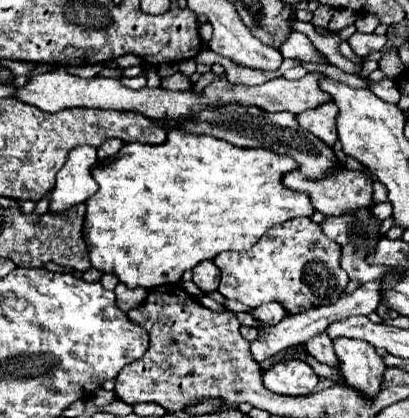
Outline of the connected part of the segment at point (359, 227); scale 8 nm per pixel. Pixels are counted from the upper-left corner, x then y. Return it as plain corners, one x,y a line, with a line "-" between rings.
359,208
357,212
347,212
341,216
327,216
321,222
323,234
331,240
335,240
341,248
343,248
343,264
341,268
349,274
351,280
359,282
359,284
367,284
373,280
385,280
391,278
393,268
391,266
371,266
367,264
367,256
375,250
377,242
381,240
381,220
377,220
371,212
371,208

